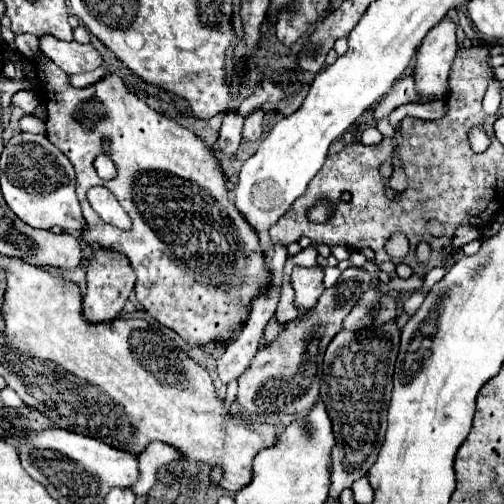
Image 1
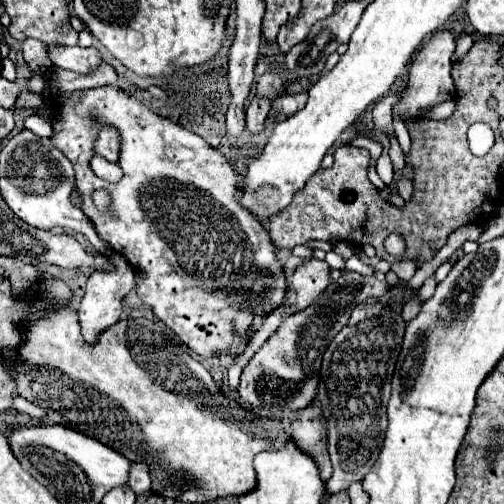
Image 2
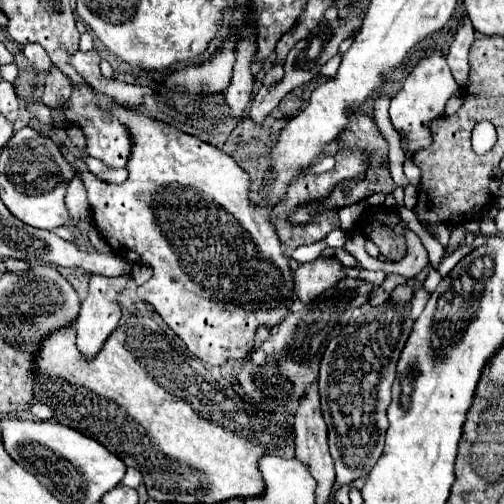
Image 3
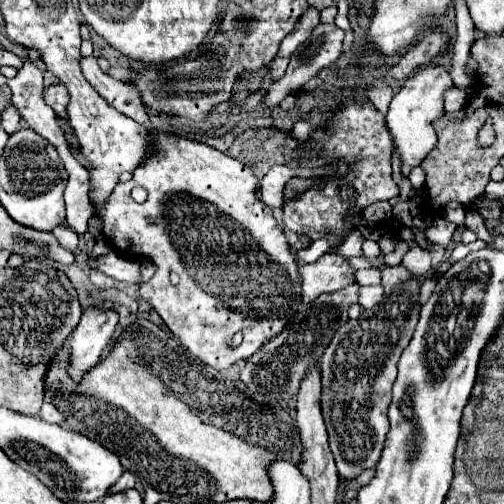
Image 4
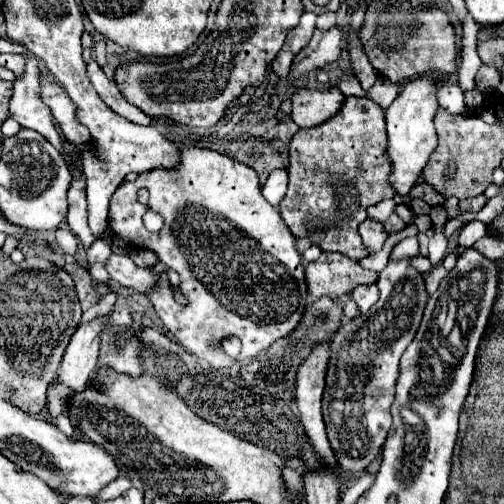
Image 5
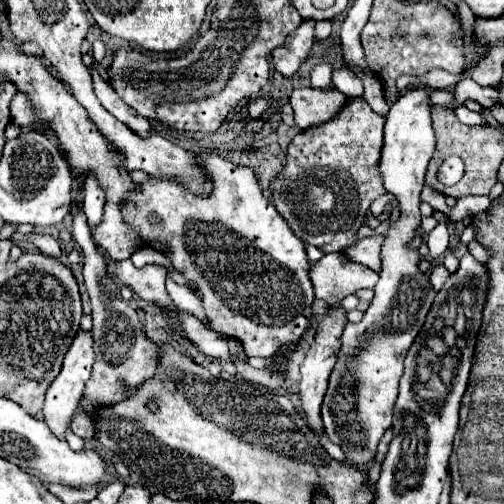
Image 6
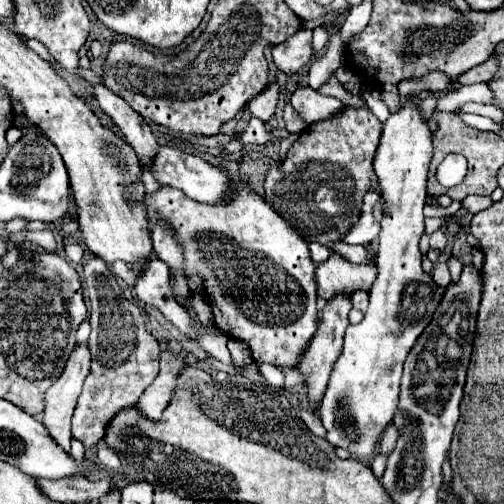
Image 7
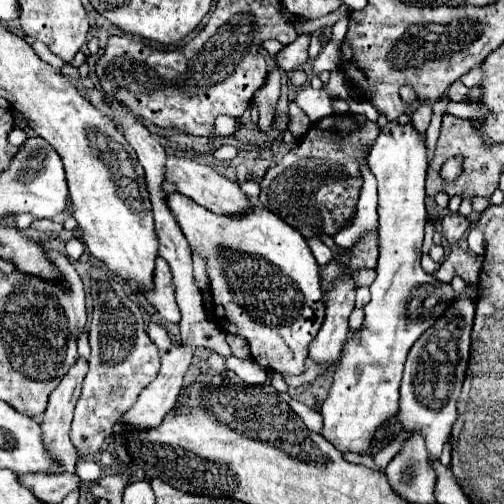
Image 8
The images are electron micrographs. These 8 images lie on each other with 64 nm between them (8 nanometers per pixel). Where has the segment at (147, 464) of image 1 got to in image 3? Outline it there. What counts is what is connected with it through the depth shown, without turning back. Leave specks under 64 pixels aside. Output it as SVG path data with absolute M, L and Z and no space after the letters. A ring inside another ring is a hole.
M128 468L126 476L124 476L124 480L122 480L122 484L132 486L132 488L138 488L142 482L144 482L144 480L142 480L142 472L140 472L138 468Z

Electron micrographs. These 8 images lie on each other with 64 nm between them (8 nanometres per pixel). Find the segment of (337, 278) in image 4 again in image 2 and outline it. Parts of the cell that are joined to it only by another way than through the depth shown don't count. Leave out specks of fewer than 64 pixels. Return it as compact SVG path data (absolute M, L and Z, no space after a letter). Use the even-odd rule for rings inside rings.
M312 258L298 266L292 274L292 288L296 292L296 310L306 310L330 284L330 266L324 260Z

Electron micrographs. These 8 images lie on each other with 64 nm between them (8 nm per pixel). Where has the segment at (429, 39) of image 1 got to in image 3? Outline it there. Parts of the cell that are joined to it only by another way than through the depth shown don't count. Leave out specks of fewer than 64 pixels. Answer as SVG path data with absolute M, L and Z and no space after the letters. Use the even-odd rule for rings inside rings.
M434 48L430 54L422 56L416 66L412 68L412 72L406 76L406 82L402 86L402 90L392 98L390 104L390 120L394 124L394 128L398 130L398 134L404 134L408 138L408 152L414 154L420 148L426 148L430 144L430 130L428 130L428 122L432 118L442 116L444 112L444 104L450 96L454 96L460 90L460 86L456 84L448 62L446 62L446 54L440 48Z

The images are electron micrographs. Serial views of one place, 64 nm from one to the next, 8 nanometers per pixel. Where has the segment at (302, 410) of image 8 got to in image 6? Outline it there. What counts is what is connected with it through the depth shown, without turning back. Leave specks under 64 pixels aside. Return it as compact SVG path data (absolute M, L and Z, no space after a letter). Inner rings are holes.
M326 434L322 436L322 444L324 444L324 448L326 448L326 452L334 458L334 460L338 460L338 462L344 462L345 454L342 448L338 448L336 444L332 444L328 438L326 438Z

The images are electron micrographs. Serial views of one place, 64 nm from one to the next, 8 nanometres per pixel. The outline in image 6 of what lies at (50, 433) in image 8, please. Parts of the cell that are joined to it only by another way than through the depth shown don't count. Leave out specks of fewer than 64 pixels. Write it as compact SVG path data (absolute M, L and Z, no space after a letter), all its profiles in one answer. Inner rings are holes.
M80 330L80 332L76 334L76 338L74 338L70 350L68 350L66 356L64 356L64 364L62 364L60 374L56 376L56 380L52 382L52 386L50 386L48 392L46 392L46 402L44 402L44 410L42 410L46 424L48 424L50 430L52 430L56 436L60 436L60 438L64 438L64 430L68 428L68 424L70 424L70 420L72 420L72 414L76 412L78 402L80 402L80 398L82 398L82 394L84 394L84 384L86 384L86 380L90 378L94 358L96 358L96 354L94 354L92 330Z

